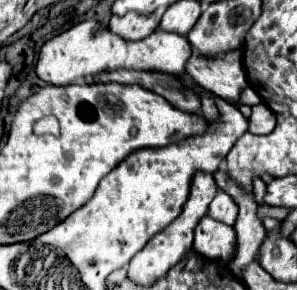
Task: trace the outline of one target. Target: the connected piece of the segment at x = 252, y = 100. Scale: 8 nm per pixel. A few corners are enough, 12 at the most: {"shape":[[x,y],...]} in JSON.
{"shape":[[247,87],[239,101],[235,103],[239,105],[259,105],[261,99],[259,95]]}

